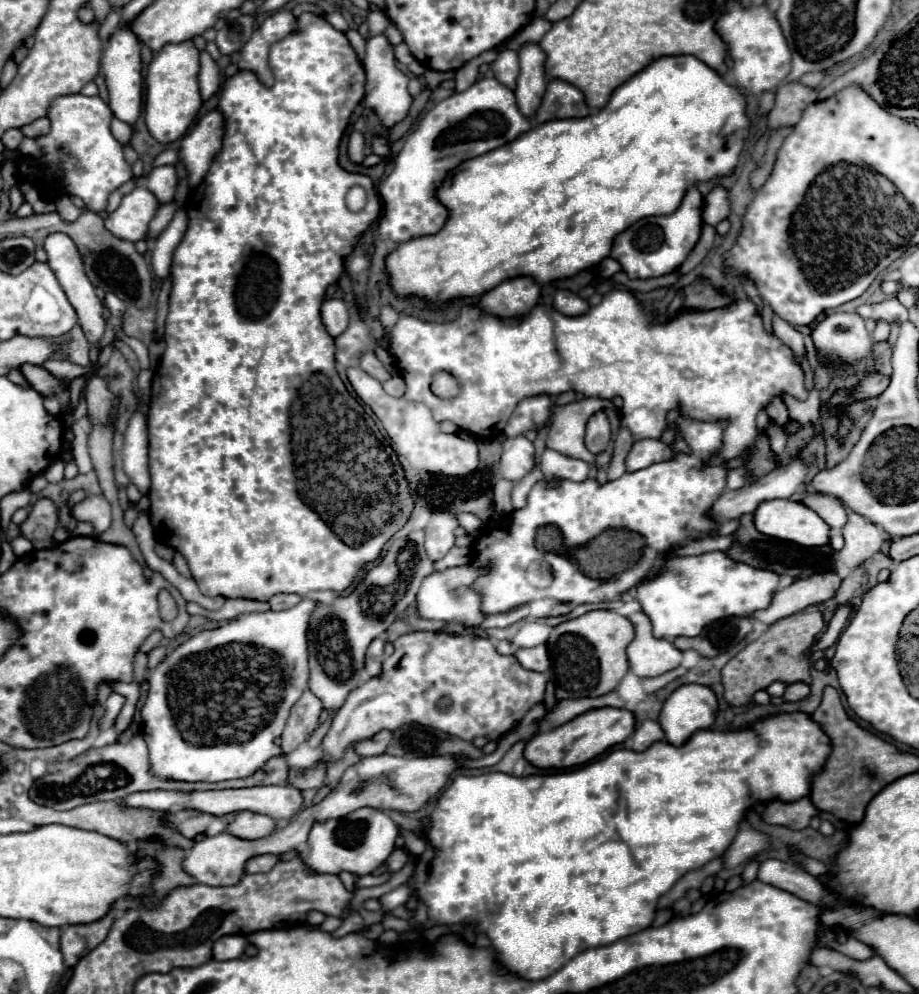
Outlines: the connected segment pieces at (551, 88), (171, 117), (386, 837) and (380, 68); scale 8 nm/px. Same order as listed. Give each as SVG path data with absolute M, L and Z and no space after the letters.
M549 80L547 92L541 100L541 106L535 114L537 122L549 120L565 120L565 118L585 118L589 116L589 106L585 94L577 90L573 84L563 80Z
M191 40L163 46L151 60L147 72L145 124L151 136L161 144L179 140L193 124L203 100L199 94L199 50Z
M359 808L343 818L331 818L325 822L313 822L309 840L299 852L299 858L313 874L341 874L351 872L355 876L365 876L387 862L395 848L395 838L399 834L397 824L381 810Z
M383 34L367 40L367 54L363 60L363 68L367 74L367 80L365 80L365 98L361 100L361 106L373 108L373 112L381 118L381 124L385 128L393 128L397 122L401 122L407 116L413 96L409 92L405 92L409 78L397 68L397 60L393 56L393 46L387 42L387 38Z

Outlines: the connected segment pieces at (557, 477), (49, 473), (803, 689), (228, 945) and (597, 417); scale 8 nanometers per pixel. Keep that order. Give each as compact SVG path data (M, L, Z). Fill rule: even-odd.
M545 450L539 458L539 468L543 472L543 482L547 486L557 486L563 480L583 482L589 476L589 464L583 460L567 458L555 450Z
M55 460L53 464L49 464L49 468L43 472L47 482L55 482L55 480L63 480L63 460Z
M793 682L793 684L789 684L785 688L785 694L783 694L783 698L789 700L789 702L797 702L797 700L803 700L807 696L809 696L809 684L805 684L805 682Z
M239 934L223 936L213 944L213 958L215 960L233 960L243 954L243 948L245 948L245 936L239 936Z
M603 410L595 412L589 422L587 422L587 432L585 432L585 446L591 454L599 456L607 450L611 438L609 438L609 420Z

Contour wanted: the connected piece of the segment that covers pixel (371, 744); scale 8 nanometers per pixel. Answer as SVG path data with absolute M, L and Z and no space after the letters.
M383 730L381 734L375 734L373 738L369 738L365 742L359 742L355 746L355 752L359 756L379 756L379 754L383 754L387 750L387 746L389 746L391 740L393 740L393 732Z

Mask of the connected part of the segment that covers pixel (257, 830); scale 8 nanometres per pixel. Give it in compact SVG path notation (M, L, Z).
M239 812L237 818L227 826L227 832L239 838L247 838L247 840L265 838L273 834L275 830L277 830L275 820L271 816L257 814L257 812Z

